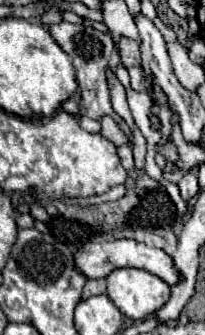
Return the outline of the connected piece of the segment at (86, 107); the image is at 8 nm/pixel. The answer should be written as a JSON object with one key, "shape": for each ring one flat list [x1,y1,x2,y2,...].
{"shape":[[61,22,61,24,51,24,49,26,49,34,53,36,53,40,71,56,75,72,77,72,77,82,79,82,79,90,81,90,81,106,83,106,83,114,93,118,93,120,101,120,103,116,111,116,116,123,122,118,116,114,109,102,109,88,105,82,105,68,109,64,109,56,113,52,113,40,109,34,99,32,91,26,85,24,69,24,69,22]]}

